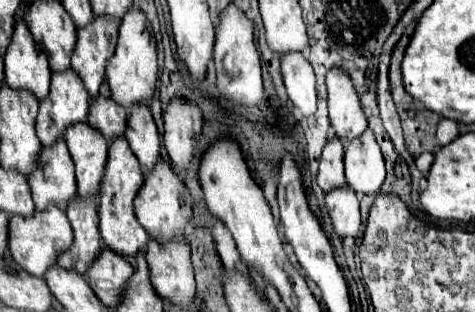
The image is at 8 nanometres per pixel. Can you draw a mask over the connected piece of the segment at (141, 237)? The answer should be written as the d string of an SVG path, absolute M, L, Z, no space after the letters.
M114 137L114 141L110 141L108 147L108 161L100 183L102 189L100 189L100 203L98 203L98 217L100 217L98 229L104 245L120 255L126 255L128 259L132 259L138 251L144 251L148 245L148 233L136 221L134 205L132 205L138 189L142 187L142 181L144 181L142 167L138 165L138 159L134 157L126 137Z

